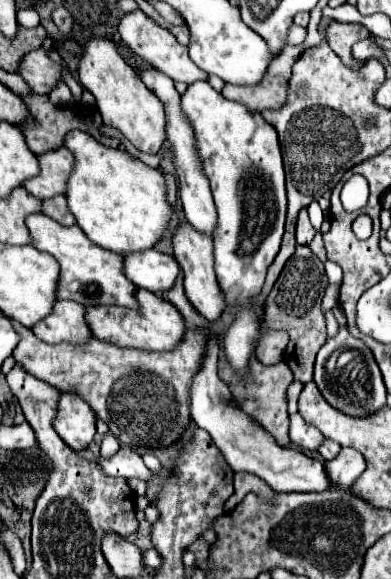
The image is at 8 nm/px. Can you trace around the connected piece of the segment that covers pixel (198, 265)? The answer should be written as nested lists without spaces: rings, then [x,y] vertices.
[[[180,222],[176,232],[174,232],[174,238],[172,238],[172,244],[174,244],[174,256],[180,264],[180,268],[184,270],[184,290],[186,290],[186,296],[188,300],[194,304],[194,308],[208,320],[208,322],[214,322],[220,318],[220,314],[224,312],[224,298],[222,298],[222,292],[218,288],[218,282],[216,282],[216,274],[214,274],[214,258],[212,258],[212,238],[198,232],[190,222]]]

